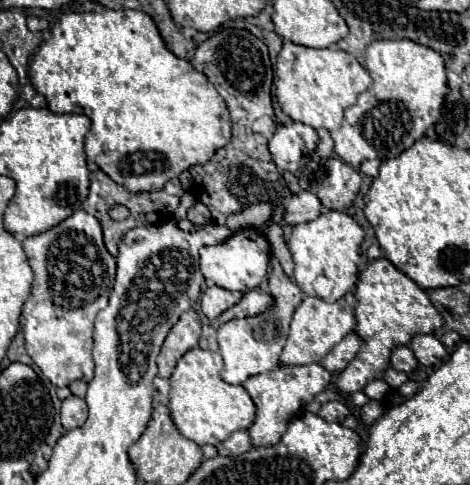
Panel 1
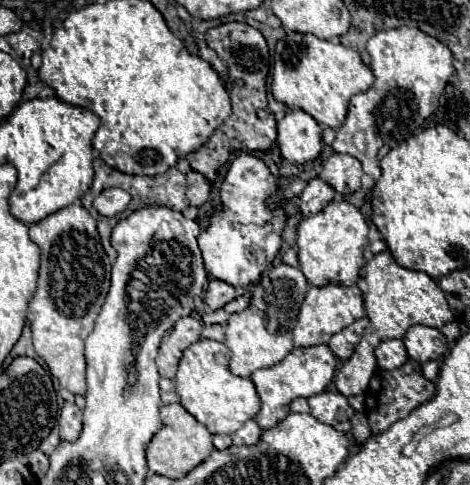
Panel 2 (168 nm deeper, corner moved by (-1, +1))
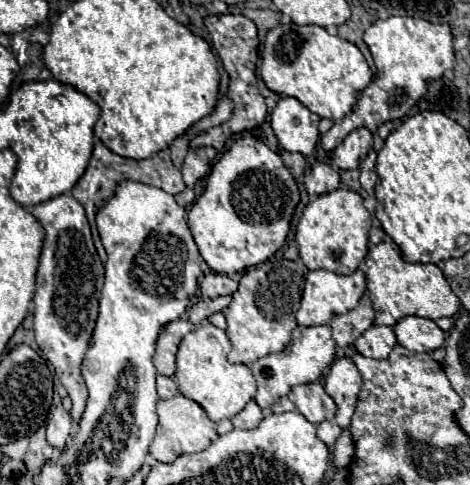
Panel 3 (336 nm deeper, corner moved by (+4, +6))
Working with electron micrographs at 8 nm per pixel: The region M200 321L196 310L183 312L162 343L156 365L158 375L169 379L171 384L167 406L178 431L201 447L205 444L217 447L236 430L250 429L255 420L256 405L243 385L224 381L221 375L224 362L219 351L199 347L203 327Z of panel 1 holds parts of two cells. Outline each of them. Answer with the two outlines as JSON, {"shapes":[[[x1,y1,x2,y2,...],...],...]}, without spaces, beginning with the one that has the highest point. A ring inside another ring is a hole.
{"shapes":[[[190,309,180,315,176,324,162,343,161,350,156,357,158,375,170,379,176,363,188,350,199,345,201,330,203,327,200,316,194,309]],[[199,345,188,350,176,363,170,375,170,413,181,435,201,447,223,444,236,430,250,429,256,416,256,405,243,385,228,384,222,378,224,366,219,351,202,349]]]}

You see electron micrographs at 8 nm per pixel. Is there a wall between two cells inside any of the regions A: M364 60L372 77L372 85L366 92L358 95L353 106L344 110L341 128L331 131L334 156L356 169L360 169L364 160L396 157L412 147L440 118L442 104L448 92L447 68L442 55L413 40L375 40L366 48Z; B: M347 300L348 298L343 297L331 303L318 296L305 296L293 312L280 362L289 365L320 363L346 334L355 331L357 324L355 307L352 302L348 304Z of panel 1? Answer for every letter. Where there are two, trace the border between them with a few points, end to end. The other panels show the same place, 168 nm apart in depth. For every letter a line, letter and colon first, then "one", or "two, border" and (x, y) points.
A: one
B: one

